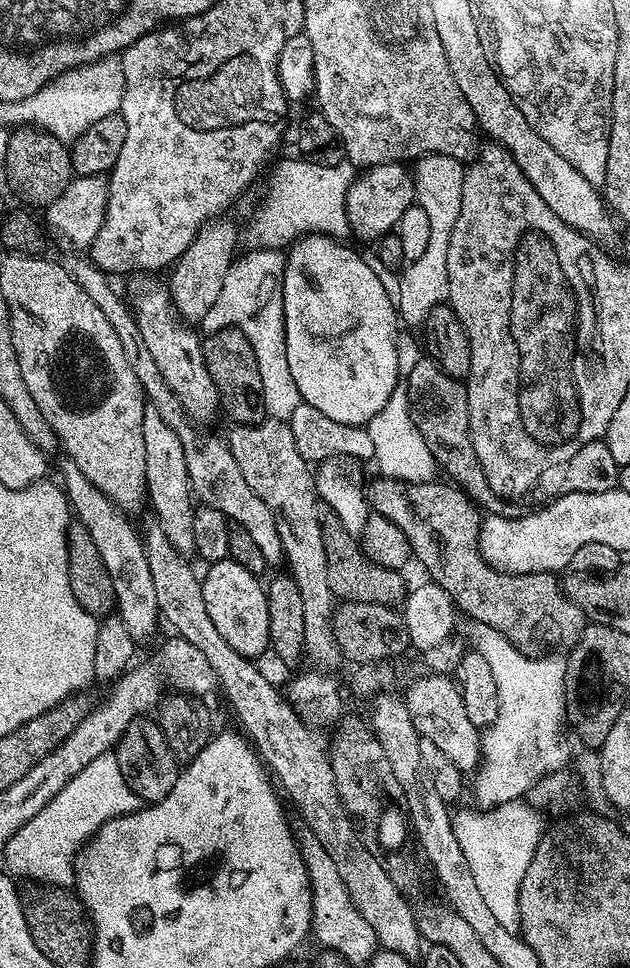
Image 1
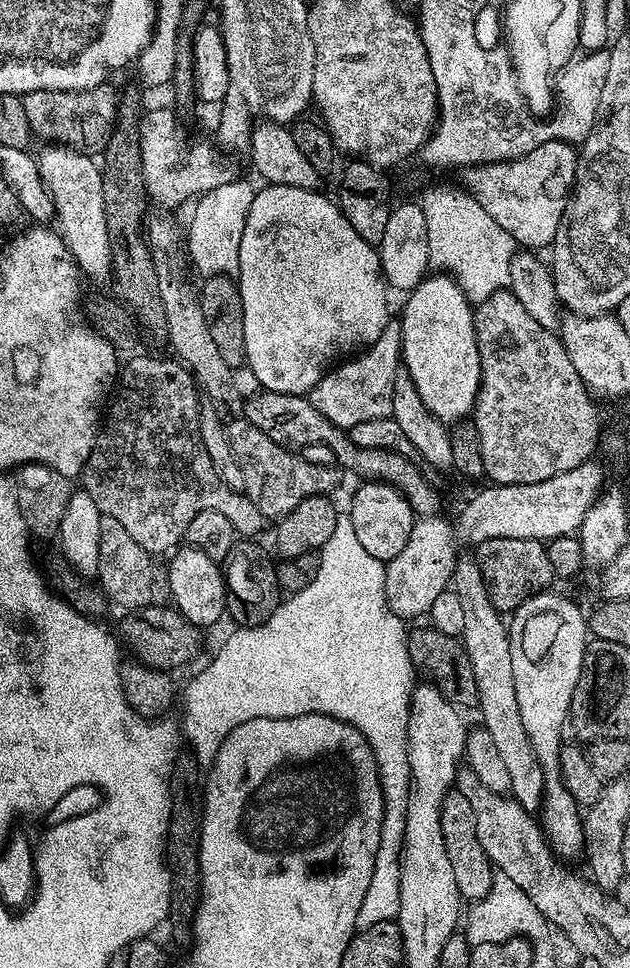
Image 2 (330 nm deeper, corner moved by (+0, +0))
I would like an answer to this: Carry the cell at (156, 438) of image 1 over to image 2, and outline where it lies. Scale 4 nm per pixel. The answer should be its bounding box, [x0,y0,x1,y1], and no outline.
[36,143,113,280]

